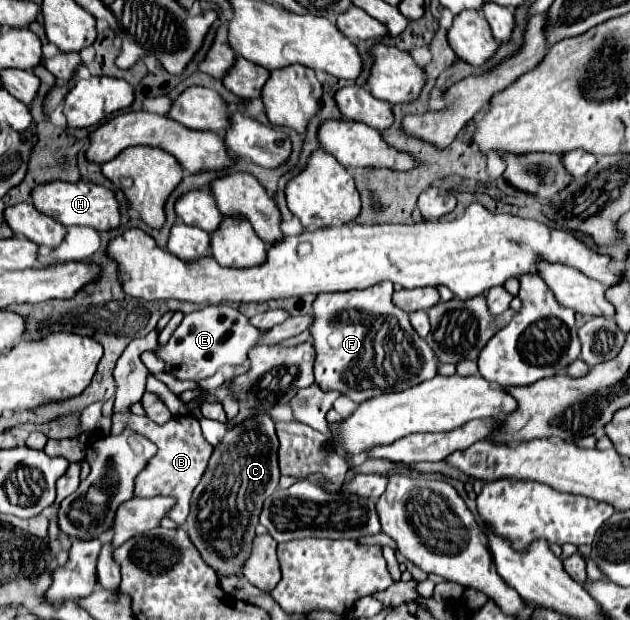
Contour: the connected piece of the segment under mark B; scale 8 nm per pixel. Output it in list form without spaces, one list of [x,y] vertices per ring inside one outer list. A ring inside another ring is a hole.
[[[188,414],[188,416],[174,416],[170,422],[166,424],[156,424],[146,416],[112,416],[112,432],[120,432],[122,428],[132,426],[134,432],[146,436],[148,440],[152,440],[158,446],[158,454],[154,456],[154,460],[150,460],[150,464],[144,468],[144,472],[140,472],[138,480],[136,480],[136,496],[140,498],[152,498],[152,496],[174,496],[178,500],[178,504],[174,506],[174,512],[170,512],[170,518],[178,524],[184,524],[190,512],[190,498],[194,488],[198,486],[208,460],[214,452],[214,446],[206,442],[206,438],[202,436],[200,430],[200,422]]]

